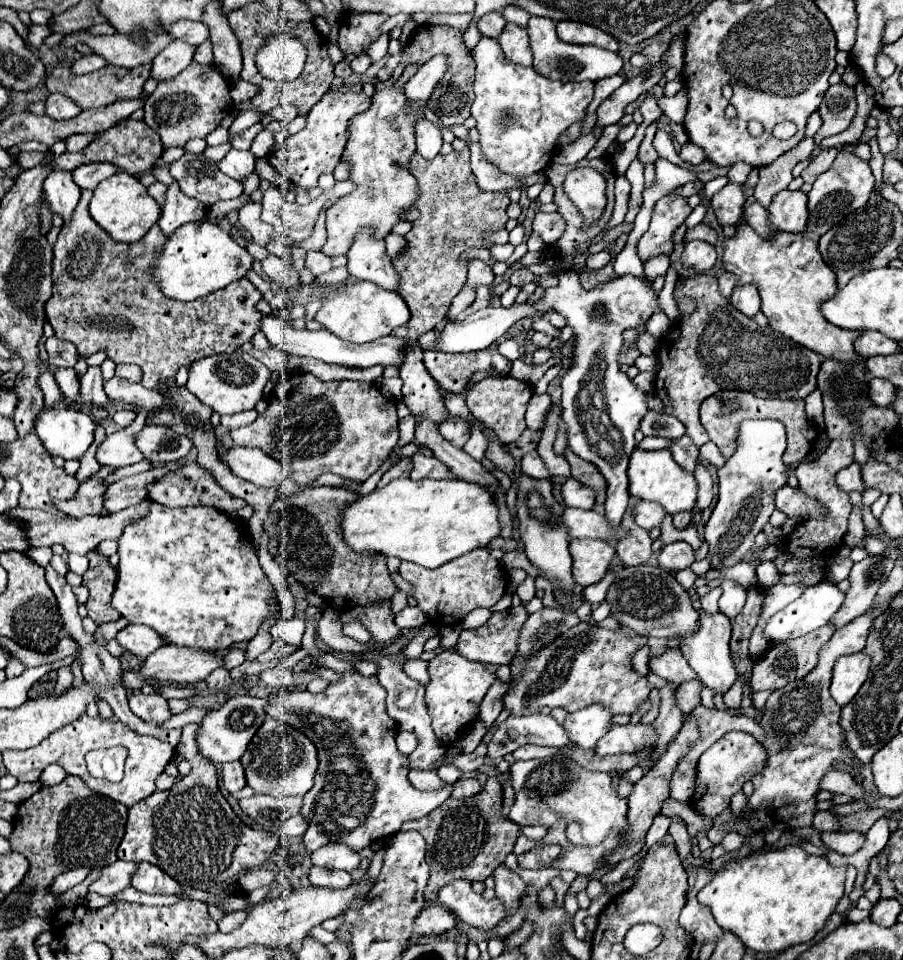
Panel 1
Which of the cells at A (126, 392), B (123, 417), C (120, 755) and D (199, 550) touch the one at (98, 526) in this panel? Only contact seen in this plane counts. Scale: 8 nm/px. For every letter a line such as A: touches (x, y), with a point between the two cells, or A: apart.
A: apart
B: apart
C: apart
D: touches (136, 520)

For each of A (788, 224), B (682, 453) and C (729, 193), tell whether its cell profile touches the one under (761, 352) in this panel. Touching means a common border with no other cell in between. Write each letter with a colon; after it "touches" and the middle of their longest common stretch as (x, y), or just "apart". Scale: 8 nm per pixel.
A: touches (795, 341)
B: touches (692, 440)
C: apart

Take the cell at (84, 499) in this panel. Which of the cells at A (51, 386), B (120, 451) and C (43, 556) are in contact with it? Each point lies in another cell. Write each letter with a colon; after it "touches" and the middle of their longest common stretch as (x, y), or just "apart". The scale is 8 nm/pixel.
A: apart
B: touches (109, 465)
C: apart

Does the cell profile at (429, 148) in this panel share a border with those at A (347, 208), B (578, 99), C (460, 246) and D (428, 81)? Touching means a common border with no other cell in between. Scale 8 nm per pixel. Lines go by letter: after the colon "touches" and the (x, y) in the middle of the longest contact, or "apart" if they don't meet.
A: touches (415, 133)
B: apart
C: touches (427, 159)
D: apart

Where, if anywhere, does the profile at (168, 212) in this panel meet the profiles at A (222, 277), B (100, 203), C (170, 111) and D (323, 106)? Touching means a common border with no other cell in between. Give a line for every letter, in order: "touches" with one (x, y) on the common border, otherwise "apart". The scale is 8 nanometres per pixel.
A: touches (184, 224)
B: touches (159, 215)
C: apart
D: apart

